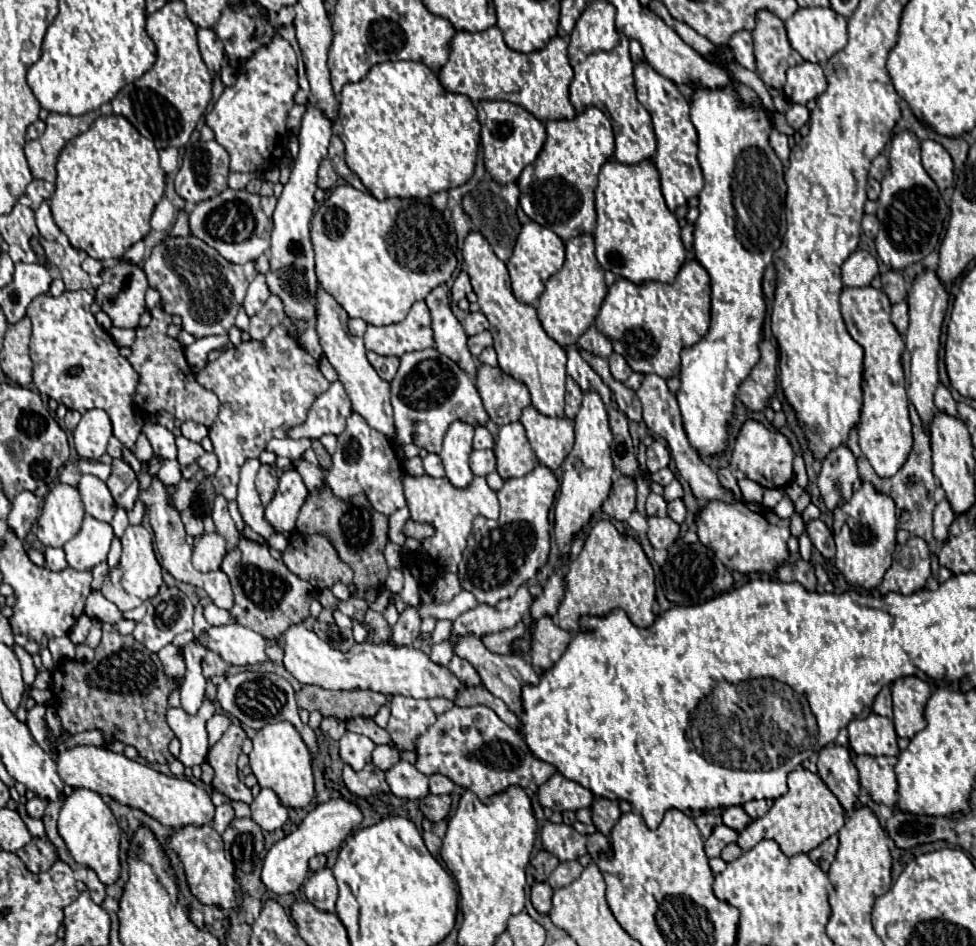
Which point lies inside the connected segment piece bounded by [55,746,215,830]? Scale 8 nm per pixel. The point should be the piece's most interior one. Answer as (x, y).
(176, 803)

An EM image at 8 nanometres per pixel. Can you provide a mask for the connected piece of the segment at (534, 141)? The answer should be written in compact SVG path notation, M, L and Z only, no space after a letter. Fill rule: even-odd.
M485 100L477 104L479 122L481 122L481 144L485 152L485 168L491 174L491 178L505 186L511 182L517 182L521 172L535 162L539 156L543 144L545 144L545 126L539 122L533 114L523 110L517 104L511 102L499 102L499 100Z

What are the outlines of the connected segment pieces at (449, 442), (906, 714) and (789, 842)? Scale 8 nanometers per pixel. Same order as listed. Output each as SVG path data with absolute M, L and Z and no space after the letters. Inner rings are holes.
M453 422L449 426L441 460L445 466L445 476L455 488L467 488L473 480L473 472L469 466L469 456L473 452L473 428L465 422Z
M915 676L899 678L891 686L893 692L893 722L901 738L913 738L925 728L923 710L931 696L931 684Z
M799 766L789 774L787 784L789 784L787 794L777 798L765 816L753 820L743 832L739 832L737 844L741 846L743 852L751 850L761 838L775 840L787 856L795 856L799 852L811 852L825 838L837 834L845 824L843 806L817 774Z

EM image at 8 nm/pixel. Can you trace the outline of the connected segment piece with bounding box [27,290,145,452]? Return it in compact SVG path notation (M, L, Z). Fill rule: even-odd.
M77 290L63 292L61 296L37 296L29 308L27 316L33 322L31 334L31 360L33 360L33 382L41 394L65 404L69 410L85 412L91 408L101 408L109 414L113 422L113 434L117 440L135 452L137 434L143 428L141 412L137 410L133 398L139 384L139 374L127 358L119 354L109 332L105 332L93 312L91 304L95 302L93 292Z

